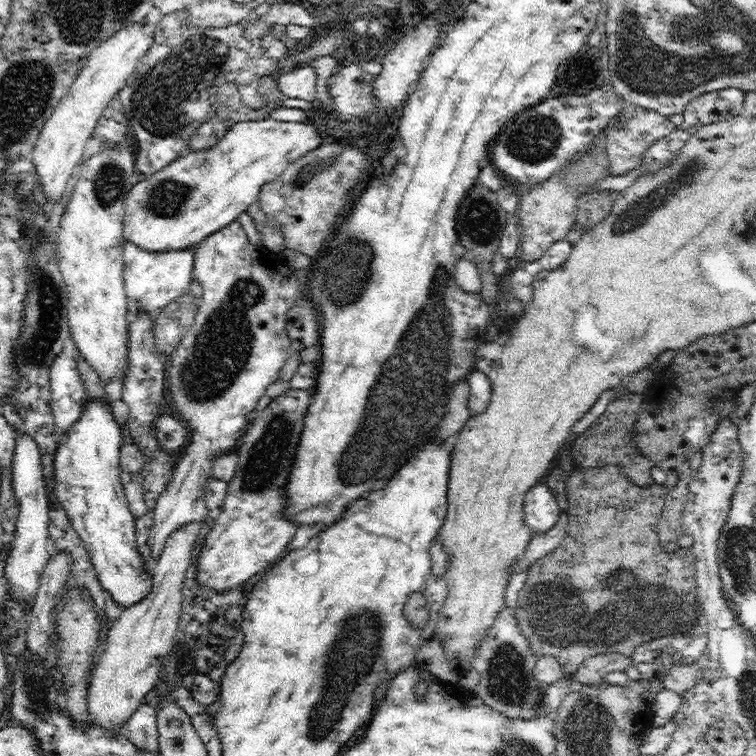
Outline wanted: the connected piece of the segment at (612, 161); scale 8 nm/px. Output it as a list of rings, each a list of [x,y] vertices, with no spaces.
[[[625,105],[618,115],[622,117],[623,122],[618,122],[614,126],[606,126],[602,130],[602,133],[606,135],[606,157],[608,157],[608,165],[610,165],[610,174],[614,176],[622,176],[622,174],[638,168],[652,143],[668,136],[677,127],[668,117],[640,106]]]

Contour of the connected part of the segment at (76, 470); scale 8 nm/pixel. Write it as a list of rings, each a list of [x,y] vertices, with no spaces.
[[[88,398],[83,404],[80,418],[67,428],[65,435],[66,442],[58,445],[54,459],[53,483],[57,499],[65,508],[79,539],[86,543],[87,553],[104,590],[110,593],[110,598],[117,604],[120,603],[124,608],[132,606],[148,594],[153,578],[141,557],[135,535],[135,518],[129,509],[121,483],[119,458],[123,443],[120,426],[106,401]]]

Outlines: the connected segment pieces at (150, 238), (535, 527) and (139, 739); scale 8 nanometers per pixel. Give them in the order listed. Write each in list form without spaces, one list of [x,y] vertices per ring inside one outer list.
[[[262,119],[246,122],[238,122],[233,124],[230,129],[226,131],[226,134],[214,145],[212,148],[206,150],[190,151],[187,156],[178,157],[174,159],[168,166],[165,166],[162,170],[156,171],[154,174],[148,175],[144,180],[138,182],[132,190],[128,191],[128,196],[124,202],[125,218],[124,218],[124,238],[130,242],[140,246],[140,249],[146,250],[150,253],[168,253],[176,250],[195,249],[207,236],[214,234],[220,228],[228,226],[234,220],[237,220],[244,212],[247,212],[247,208],[250,207],[260,194],[262,186],[267,182],[272,182],[275,178],[278,178],[284,169],[290,162],[298,160],[307,152],[318,148],[323,142],[326,142],[324,134],[318,131],[318,128],[312,123],[304,122],[285,122],[275,119]]]
[[[545,481],[536,482],[525,494],[524,518],[531,532],[548,532],[561,515],[556,498]]]
[[[142,703],[128,718],[121,730],[135,748],[146,752],[158,752],[159,735],[156,726],[157,710],[150,703]]]

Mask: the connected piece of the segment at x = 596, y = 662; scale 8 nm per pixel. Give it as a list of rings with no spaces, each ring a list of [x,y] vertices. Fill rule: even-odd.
[[[619,652],[596,654],[582,662],[582,665],[572,675],[572,680],[578,681],[583,686],[600,685],[603,684],[607,674],[614,671],[625,671],[631,665],[631,657]]]

